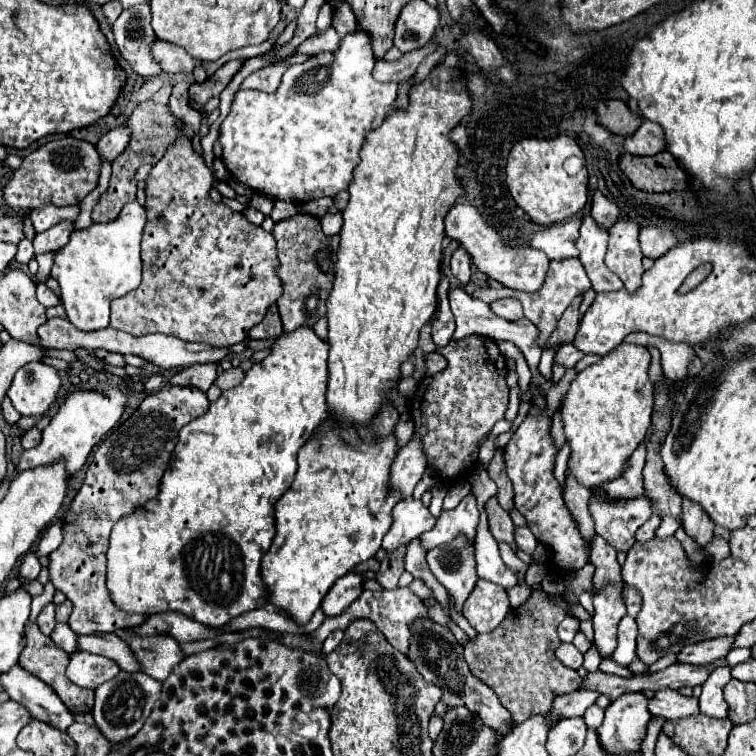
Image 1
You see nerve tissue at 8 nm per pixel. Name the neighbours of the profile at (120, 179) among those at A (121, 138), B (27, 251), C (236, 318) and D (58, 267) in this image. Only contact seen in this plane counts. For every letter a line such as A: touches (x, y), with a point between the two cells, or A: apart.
A: touches (127, 142)
B: apart
C: touches (172, 145)
D: touches (117, 216)

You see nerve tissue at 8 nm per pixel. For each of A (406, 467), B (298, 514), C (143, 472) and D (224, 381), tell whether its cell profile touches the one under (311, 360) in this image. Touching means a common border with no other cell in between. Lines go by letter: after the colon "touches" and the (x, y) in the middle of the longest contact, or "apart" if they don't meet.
A: apart
B: touches (274, 516)
C: touches (136, 511)
D: touches (236, 385)

